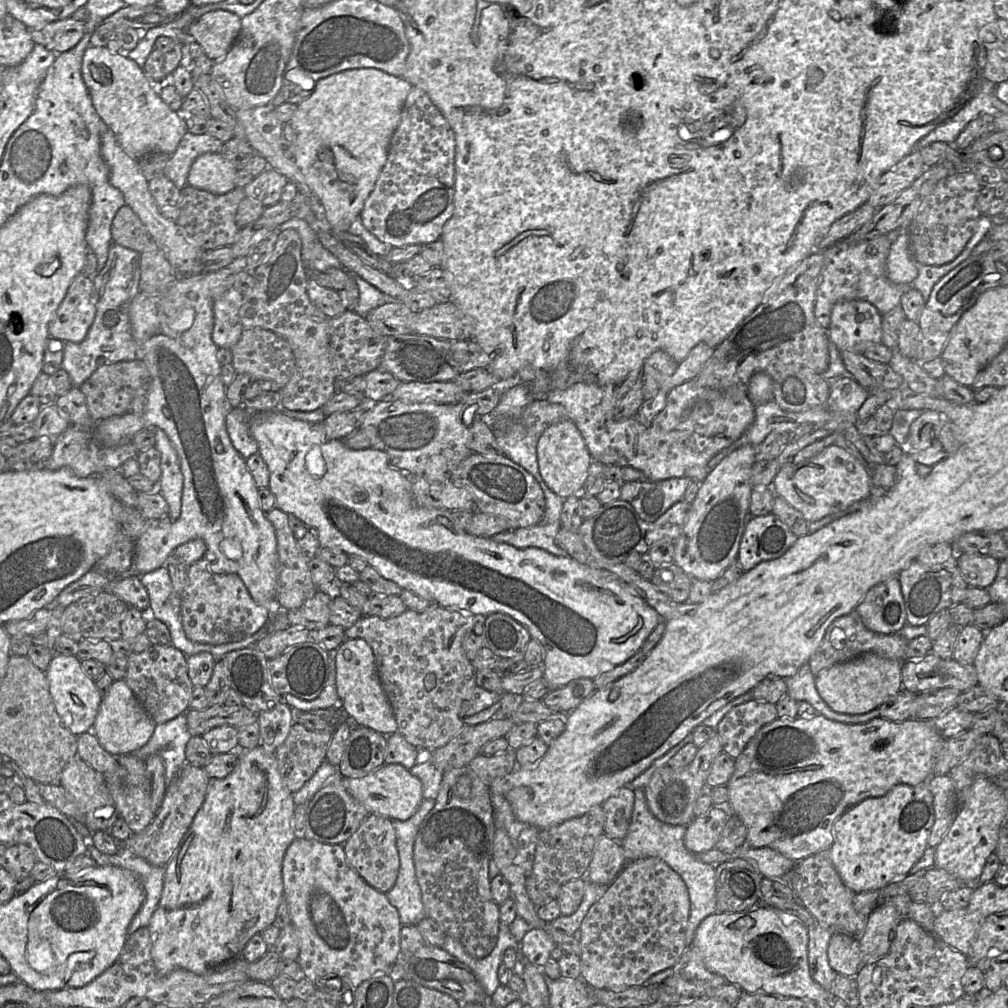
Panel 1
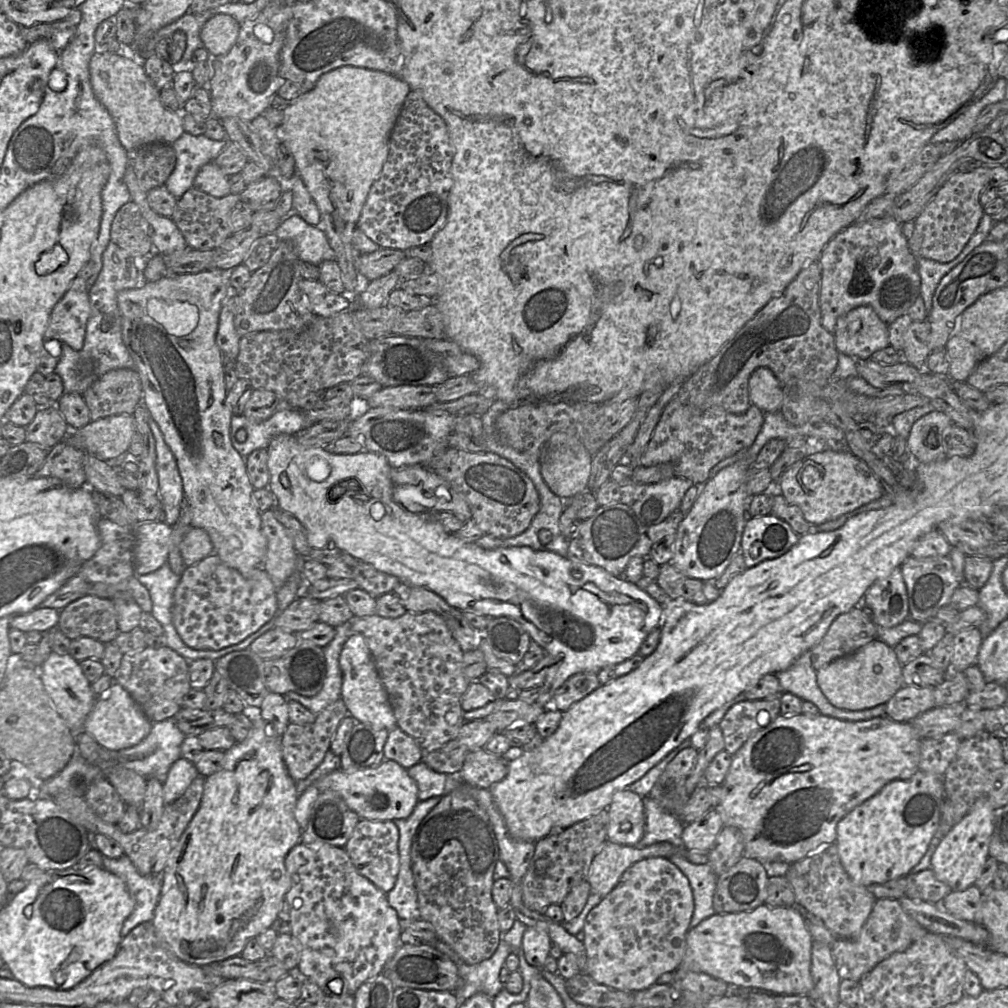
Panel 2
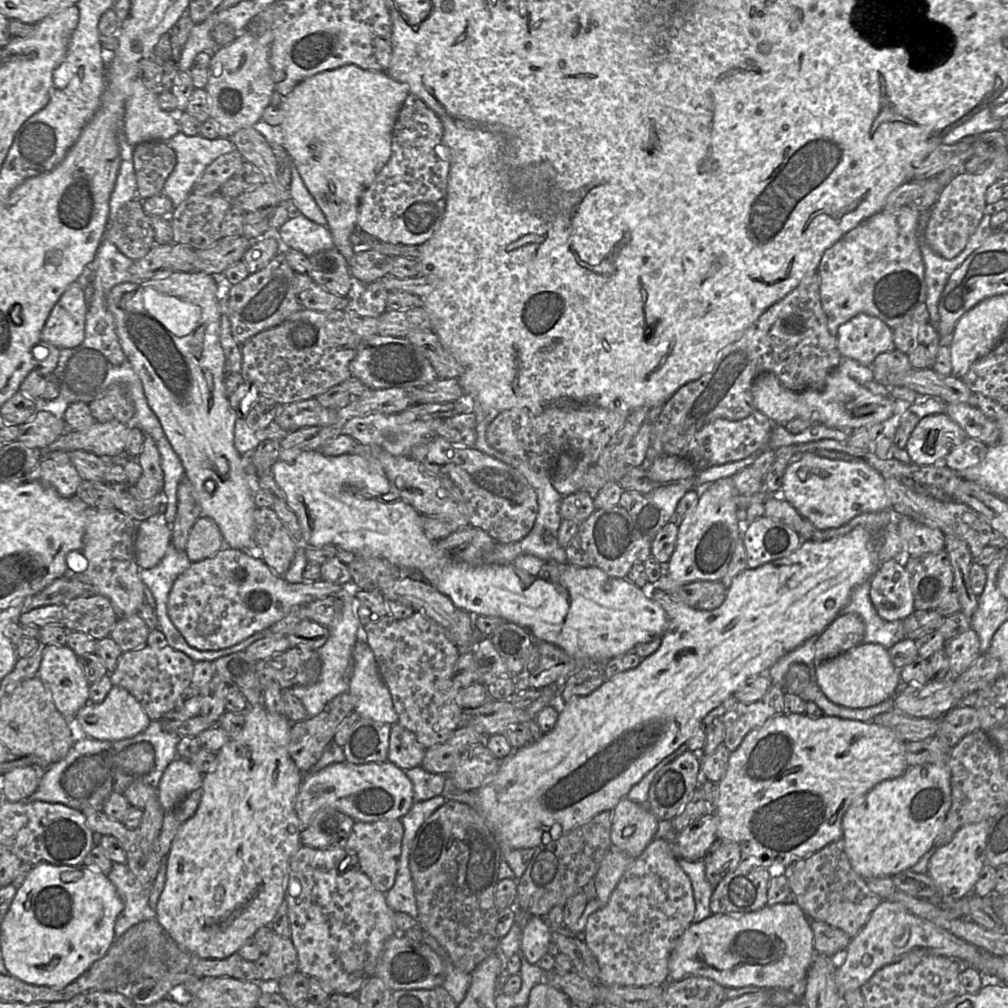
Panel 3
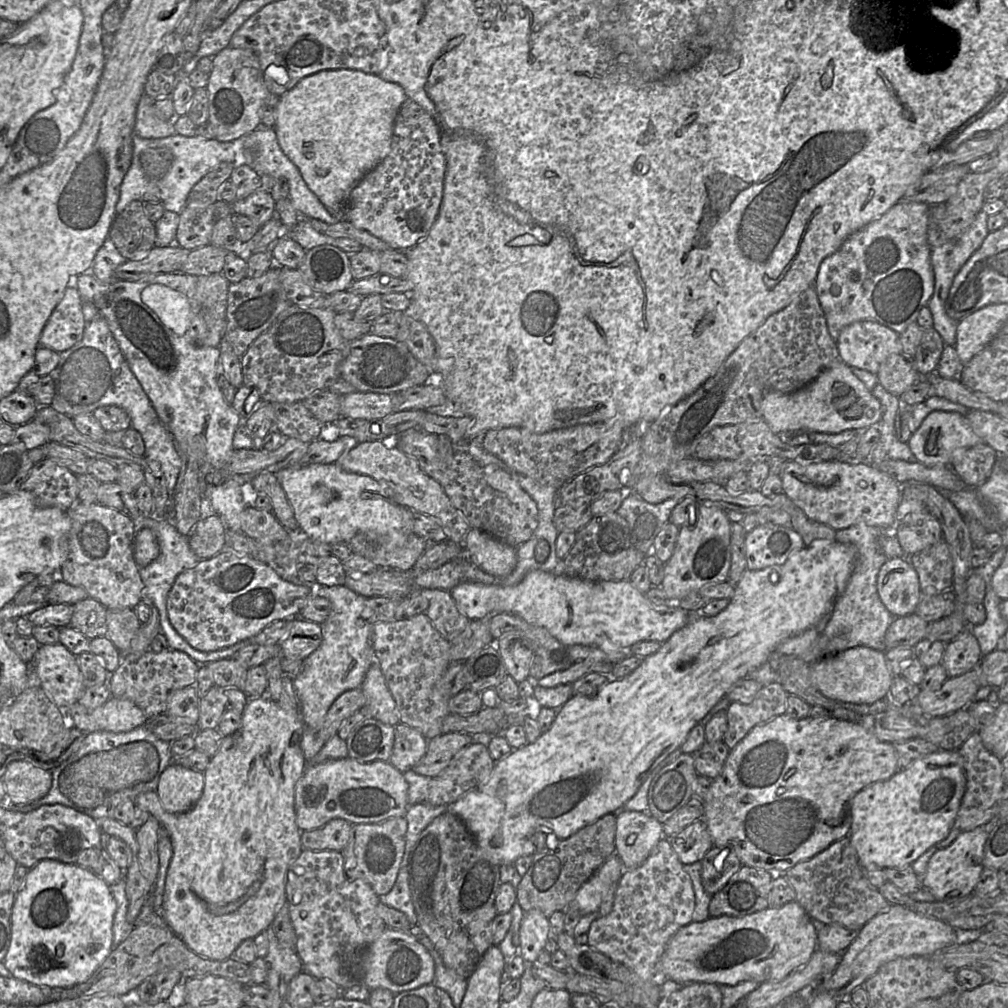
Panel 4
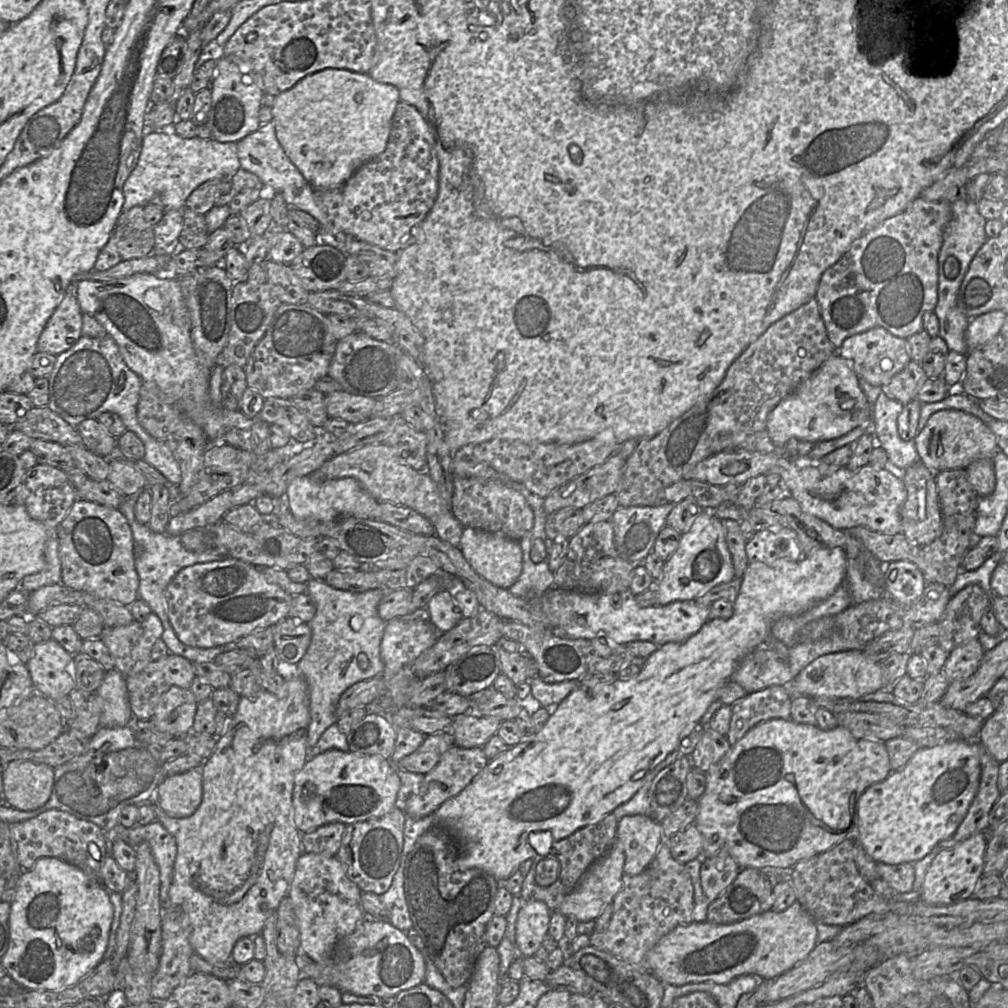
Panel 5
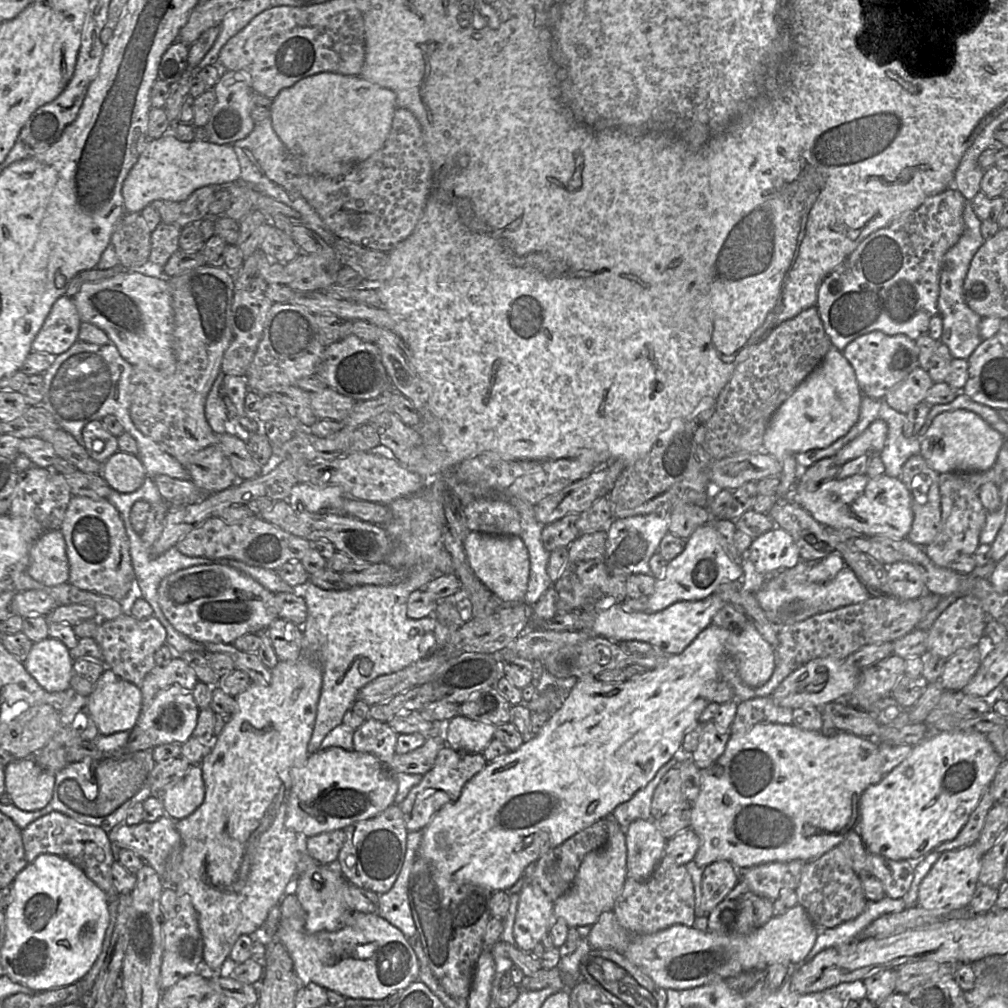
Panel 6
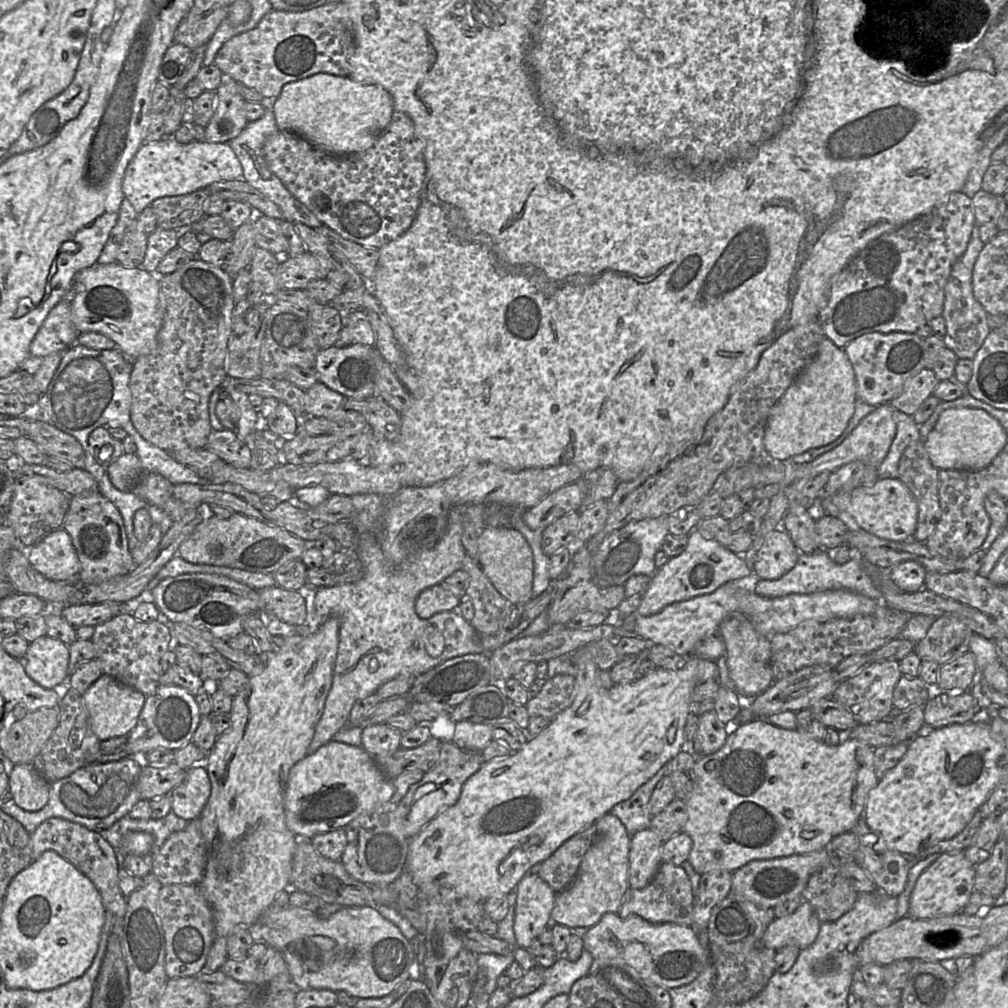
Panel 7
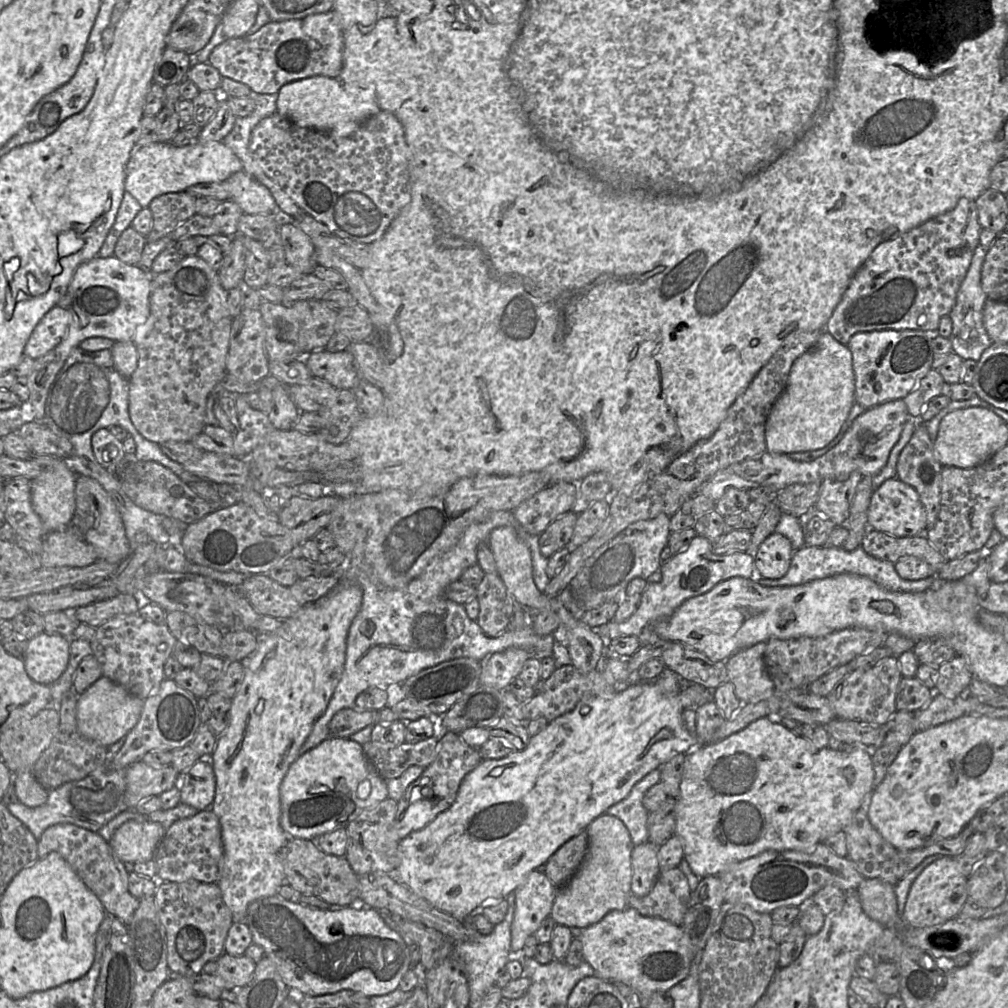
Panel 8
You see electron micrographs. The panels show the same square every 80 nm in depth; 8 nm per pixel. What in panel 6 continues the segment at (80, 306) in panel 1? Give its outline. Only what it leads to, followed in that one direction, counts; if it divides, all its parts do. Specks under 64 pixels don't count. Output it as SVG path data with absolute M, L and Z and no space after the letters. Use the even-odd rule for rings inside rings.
M60 297L32 342L32 351L58 356L78 341L81 326L74 298Z

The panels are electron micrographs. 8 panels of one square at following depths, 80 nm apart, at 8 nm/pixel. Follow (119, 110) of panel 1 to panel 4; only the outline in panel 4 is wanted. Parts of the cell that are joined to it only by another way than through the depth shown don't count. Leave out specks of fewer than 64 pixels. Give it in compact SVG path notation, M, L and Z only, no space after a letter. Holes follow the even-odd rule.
M147 94L141 97L137 110L134 132L144 139L166 138L176 135L176 117L164 121L157 116L155 101Z

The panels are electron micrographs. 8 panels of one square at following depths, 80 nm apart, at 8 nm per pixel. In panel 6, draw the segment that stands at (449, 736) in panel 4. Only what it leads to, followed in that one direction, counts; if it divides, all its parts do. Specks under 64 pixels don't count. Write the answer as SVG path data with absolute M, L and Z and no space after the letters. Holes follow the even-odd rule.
M428 736L422 746L405 754L395 753L385 764L393 773L424 775L432 769L439 751L445 746L446 741L440 736Z

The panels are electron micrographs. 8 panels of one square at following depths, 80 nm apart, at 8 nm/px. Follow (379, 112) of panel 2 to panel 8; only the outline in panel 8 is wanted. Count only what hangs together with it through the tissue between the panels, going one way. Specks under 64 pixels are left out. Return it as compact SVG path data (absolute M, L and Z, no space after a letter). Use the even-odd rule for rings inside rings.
M313 76L287 83L278 92L276 112L294 124L335 137L348 137L370 116L381 111L374 89Z

